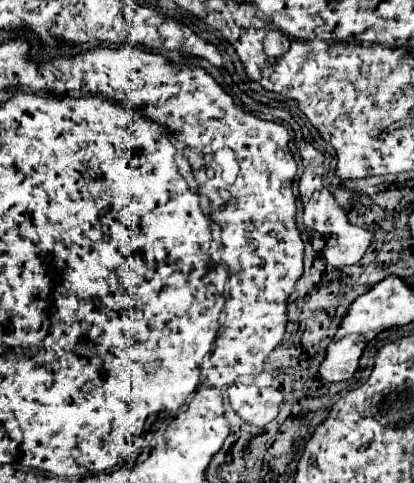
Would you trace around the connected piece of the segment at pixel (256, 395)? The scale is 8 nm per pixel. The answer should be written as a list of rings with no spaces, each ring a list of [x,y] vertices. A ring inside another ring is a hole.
[[[243,387],[237,391],[231,391],[231,407],[233,411],[247,421],[249,425],[263,427],[269,421],[273,421],[279,413],[279,403],[281,397],[275,389],[253,389],[253,387]]]

